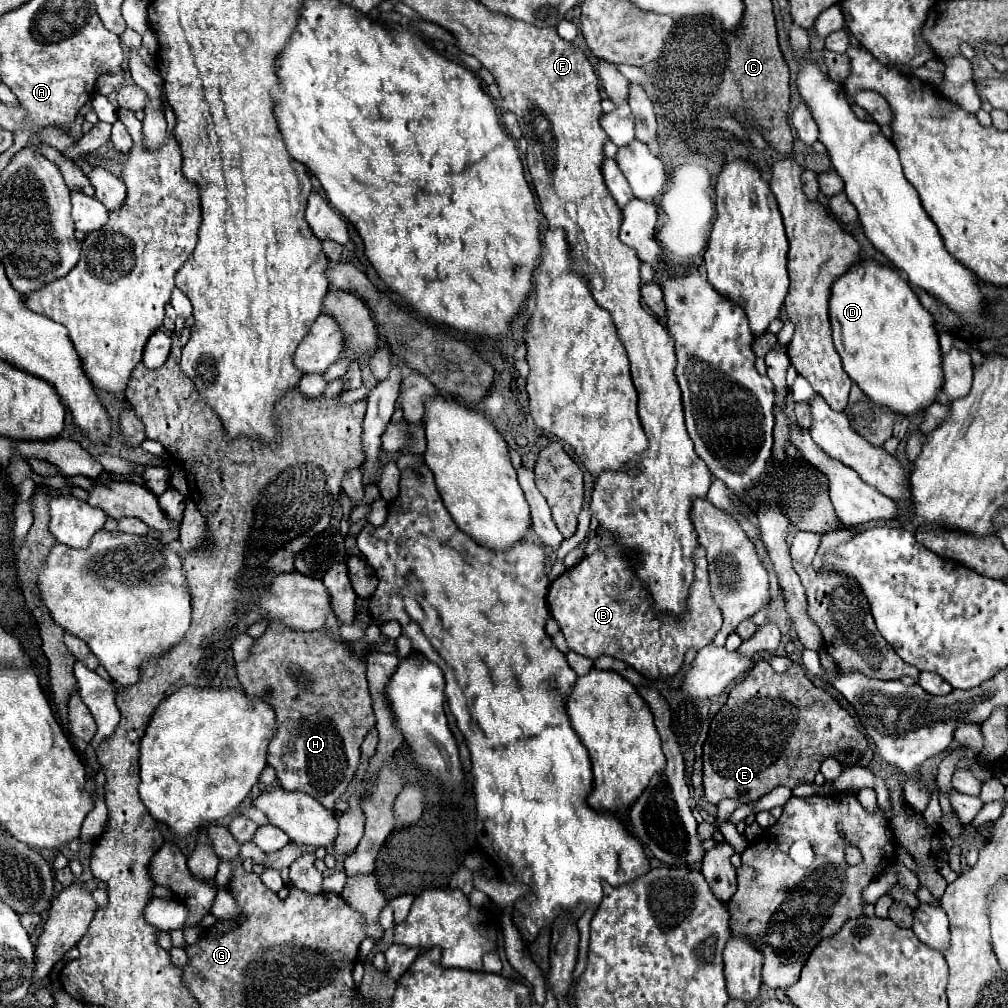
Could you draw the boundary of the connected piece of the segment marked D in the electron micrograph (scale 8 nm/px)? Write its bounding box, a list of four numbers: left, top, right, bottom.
[830,259,942,415]

